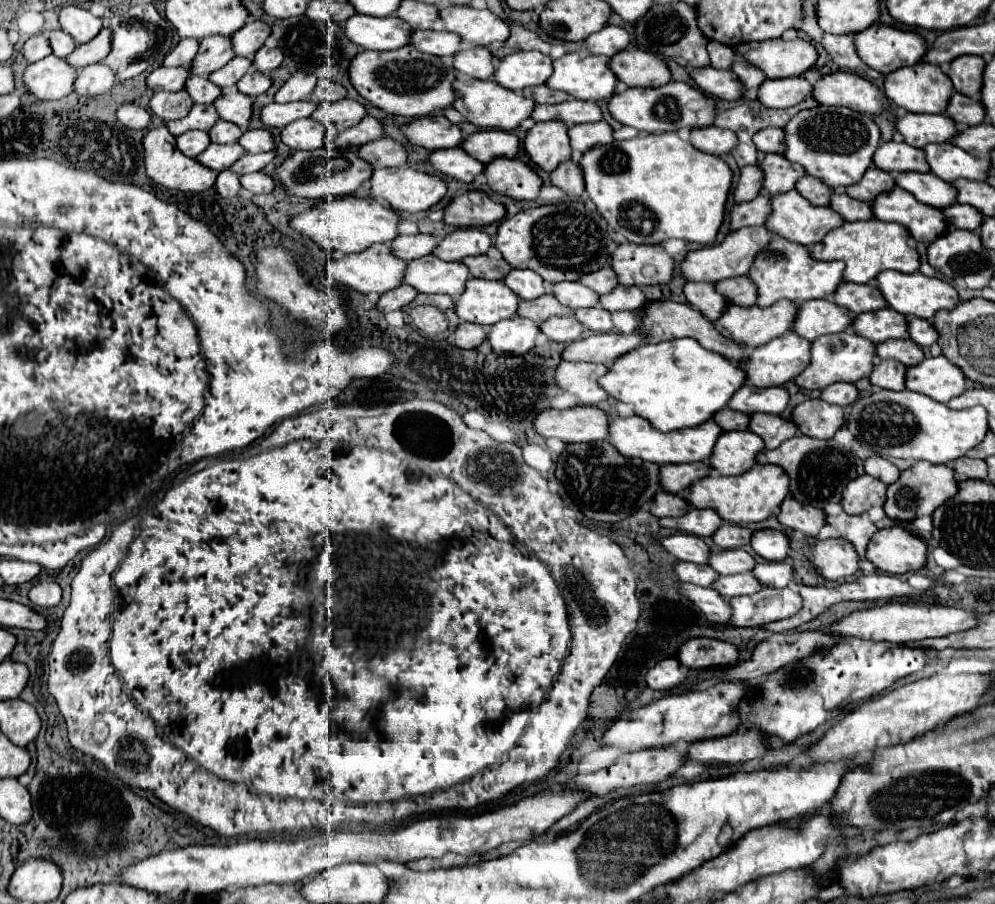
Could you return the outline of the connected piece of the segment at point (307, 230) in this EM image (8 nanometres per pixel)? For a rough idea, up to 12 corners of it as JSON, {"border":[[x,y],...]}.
{"border":[[371,198],[323,200],[291,230],[329,252],[397,236],[399,214]]}

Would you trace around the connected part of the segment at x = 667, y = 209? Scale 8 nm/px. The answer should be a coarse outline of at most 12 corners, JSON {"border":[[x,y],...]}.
{"border":[[677,132],[587,150],[585,190],[633,244],[713,244],[729,166]]}

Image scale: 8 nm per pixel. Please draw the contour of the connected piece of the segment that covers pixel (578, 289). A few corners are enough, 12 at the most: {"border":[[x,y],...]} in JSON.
{"border":[[579,282],[551,284],[567,308],[591,308],[599,294]]}

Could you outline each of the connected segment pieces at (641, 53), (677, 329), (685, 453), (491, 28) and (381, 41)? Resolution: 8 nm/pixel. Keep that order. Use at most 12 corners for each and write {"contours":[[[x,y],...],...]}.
{"contours":[[[639,48],[611,56],[609,68],[629,88],[671,80],[659,56]],[[645,304],[647,342],[693,338],[711,352],[747,356],[689,304]],[[639,416],[611,418],[609,444],[655,464],[703,462],[721,428],[659,432]],[[447,6],[439,18],[465,44],[503,44],[509,24],[489,10]],[[353,14],[343,34],[365,50],[407,46],[411,30],[397,16]]]}

